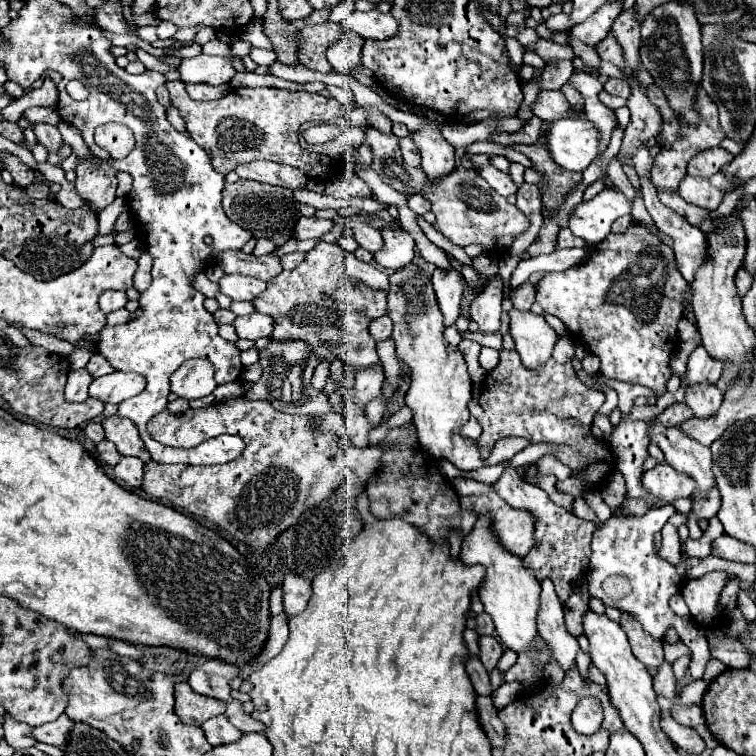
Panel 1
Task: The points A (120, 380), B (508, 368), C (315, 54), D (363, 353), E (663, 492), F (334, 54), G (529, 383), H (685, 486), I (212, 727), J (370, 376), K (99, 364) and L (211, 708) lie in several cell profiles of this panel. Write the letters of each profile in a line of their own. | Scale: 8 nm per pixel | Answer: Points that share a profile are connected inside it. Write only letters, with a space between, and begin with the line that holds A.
A
B G
C
D
E H
F
I
J
K
L

